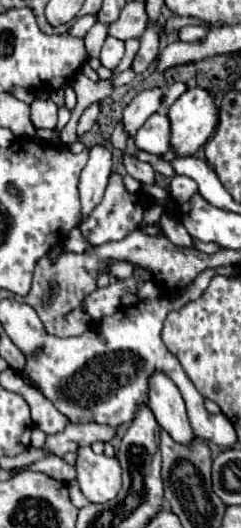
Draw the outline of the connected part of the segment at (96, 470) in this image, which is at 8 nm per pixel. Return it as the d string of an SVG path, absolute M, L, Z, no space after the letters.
M79 447L75 469L79 489L91 503L107 503L117 497L121 467L115 457L95 455L91 447Z

